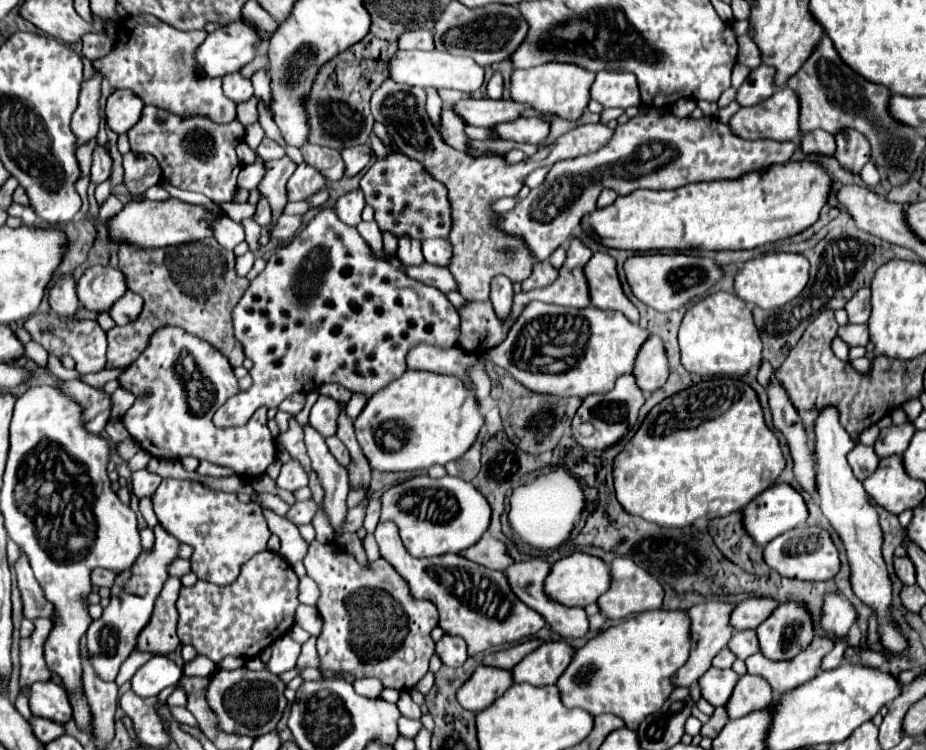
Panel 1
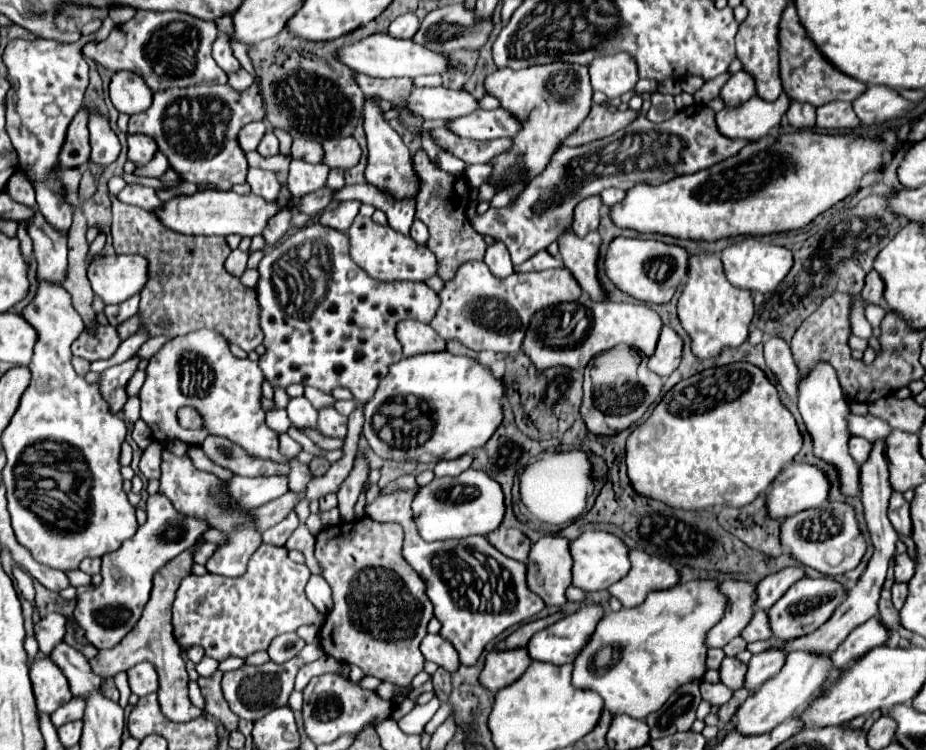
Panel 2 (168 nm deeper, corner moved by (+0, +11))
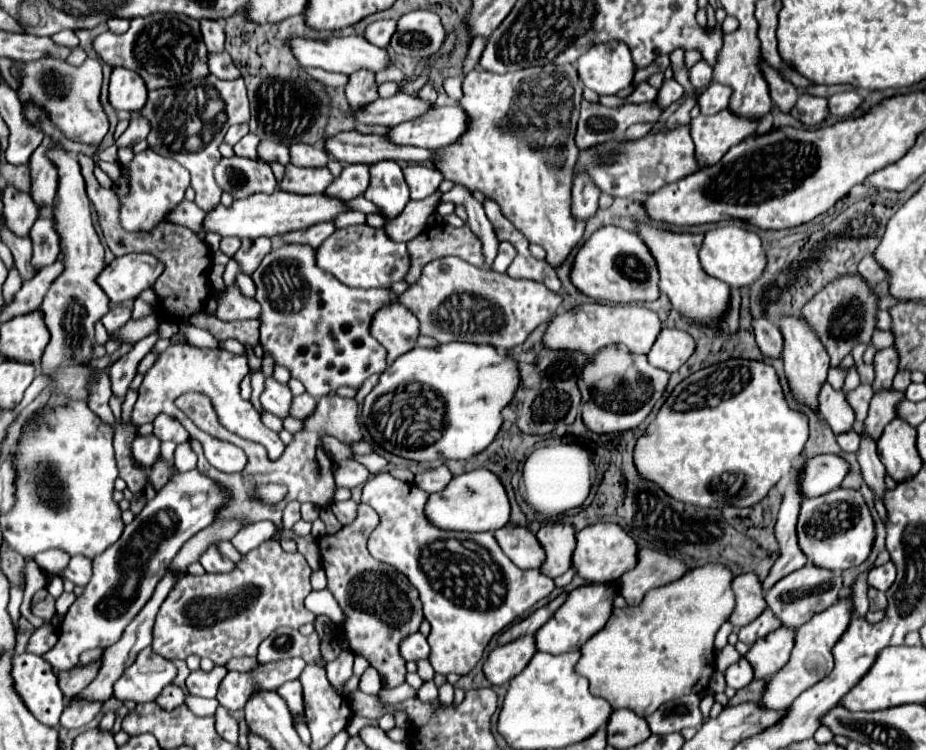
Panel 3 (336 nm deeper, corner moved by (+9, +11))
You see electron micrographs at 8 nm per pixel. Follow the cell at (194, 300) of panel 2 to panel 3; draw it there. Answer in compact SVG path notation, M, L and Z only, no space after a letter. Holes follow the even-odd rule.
M78 154L78 164L82 168L82 176L86 180L86 192L88 198L98 214L98 222L104 234L104 240L108 244L108 248L112 250L114 256L124 256L130 252L148 252L154 254L166 268L164 274L156 280L154 290L160 294L162 298L162 314L168 316L166 320L178 322L188 320L194 326L200 326L204 330L208 330L216 340L228 340L234 338L242 344L258 344L258 328L260 322L258 320L236 320L236 322L222 322L216 316L208 316L206 314L206 302L210 298L210 282L208 282L208 272L212 268L212 258L210 258L210 250L204 242L200 242L188 228L172 224L172 222L162 222L158 224L152 232L126 232L120 222L118 222L118 196L114 190L106 190L98 184L98 180L94 178L92 170L94 170L94 160L90 156Z

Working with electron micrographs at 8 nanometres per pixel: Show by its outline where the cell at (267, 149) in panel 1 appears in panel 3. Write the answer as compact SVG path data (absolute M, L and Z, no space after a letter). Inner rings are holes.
M246 134L246 136L234 146L234 152L236 152L238 156L244 156L244 158L258 158L258 152L256 152L258 142L260 142L258 136Z

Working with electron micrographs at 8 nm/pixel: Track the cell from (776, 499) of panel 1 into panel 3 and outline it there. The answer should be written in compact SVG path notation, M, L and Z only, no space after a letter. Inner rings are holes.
M818 454L810 458L802 470L802 476L800 476L802 492L808 498L826 494L838 488L848 472L850 472L850 464L842 456Z

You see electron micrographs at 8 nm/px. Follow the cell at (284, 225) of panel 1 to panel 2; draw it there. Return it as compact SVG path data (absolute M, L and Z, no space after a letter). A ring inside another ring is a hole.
M321 188L317 192L305 194L303 198L299 198L299 212L317 214L329 204L329 200L331 200L331 190L329 188Z

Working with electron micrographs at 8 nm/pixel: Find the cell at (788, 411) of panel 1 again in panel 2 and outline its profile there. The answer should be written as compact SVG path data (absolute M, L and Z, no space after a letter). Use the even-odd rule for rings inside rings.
M769 338L765 342L765 362L775 374L777 382L791 400L797 400L799 392L799 372L795 368L789 344L781 338Z

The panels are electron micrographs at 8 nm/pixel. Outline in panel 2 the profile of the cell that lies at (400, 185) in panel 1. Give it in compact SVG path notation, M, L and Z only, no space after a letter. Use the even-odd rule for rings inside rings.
M367 98L363 114L365 114L363 128L367 134L367 146L369 146L365 180L377 190L383 190L383 194L391 194L391 198L413 198L419 190L419 176L413 170L409 148L403 144L401 136L387 124L387 120L381 118L381 110L373 102L373 98Z

